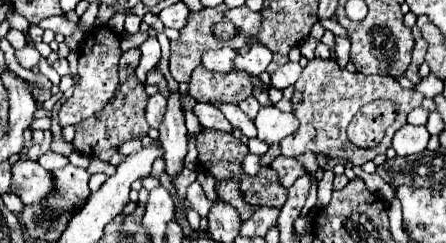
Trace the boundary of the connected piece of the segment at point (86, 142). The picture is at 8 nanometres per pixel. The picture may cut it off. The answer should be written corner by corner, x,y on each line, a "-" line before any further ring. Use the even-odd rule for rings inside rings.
130,48
128,52
122,54
120,58
120,86
112,98
112,102
108,102
108,106
104,106
104,110
96,112
94,116
86,118
84,122
78,122
76,128
76,136
72,140
74,150
84,152
86,156
96,156
100,160
110,160
112,154
116,154
116,146
124,140
134,140
134,138
142,138
148,134
150,126
144,118
144,110
146,110
146,100
148,94
144,92
144,84
140,84
136,80
136,66
140,60
140,50
138,48

